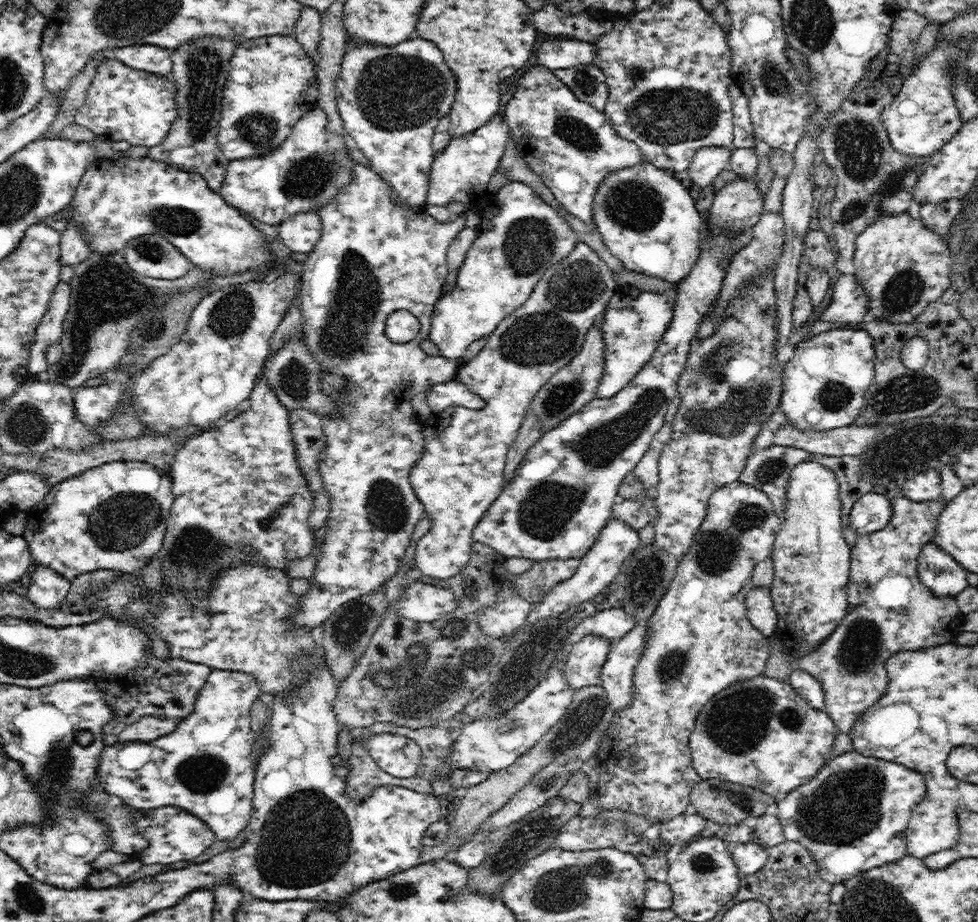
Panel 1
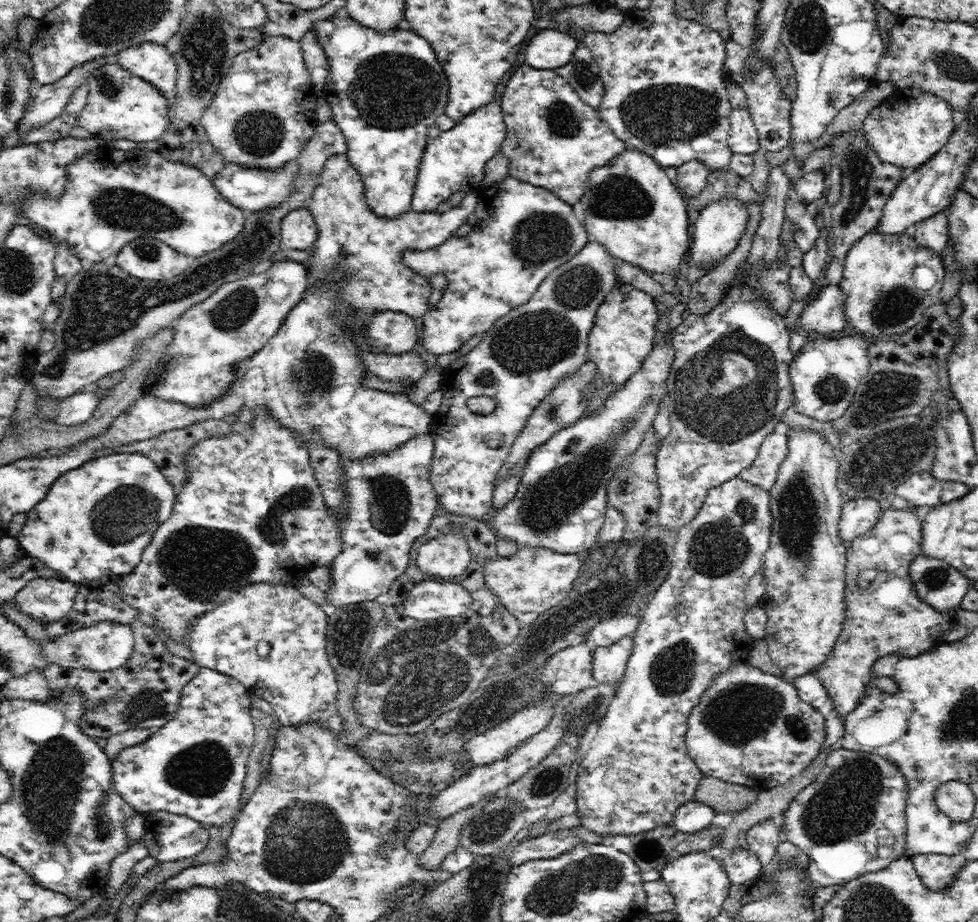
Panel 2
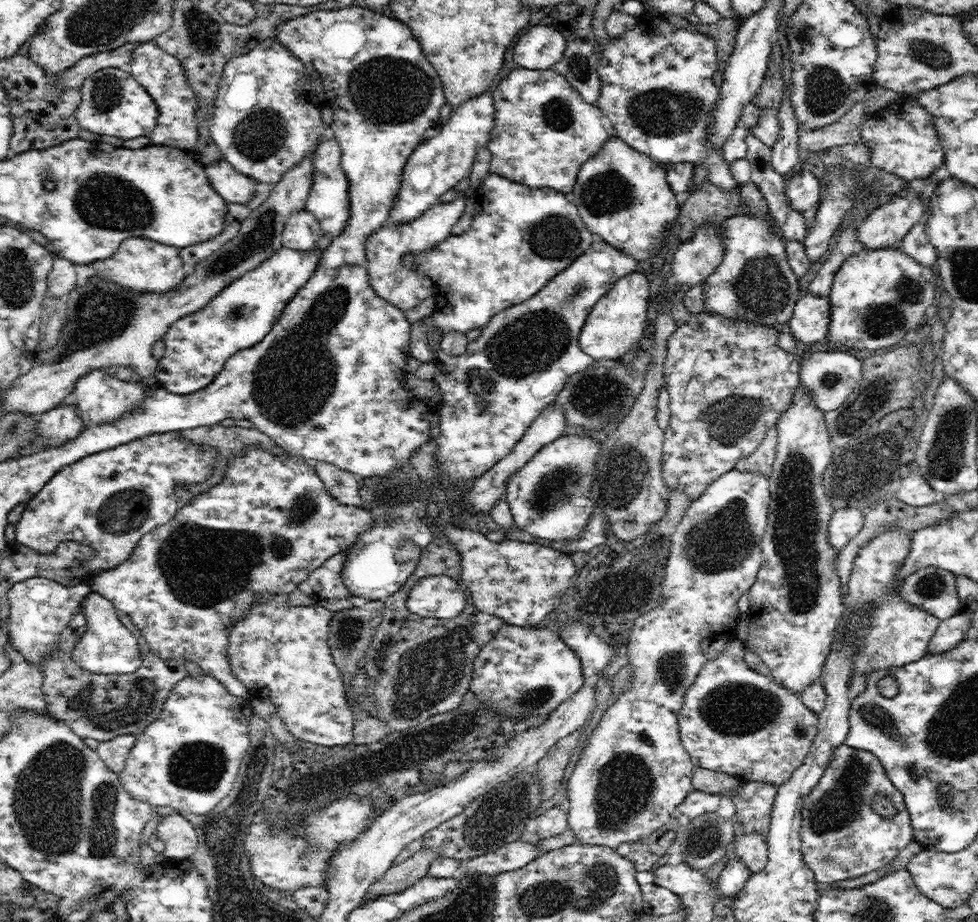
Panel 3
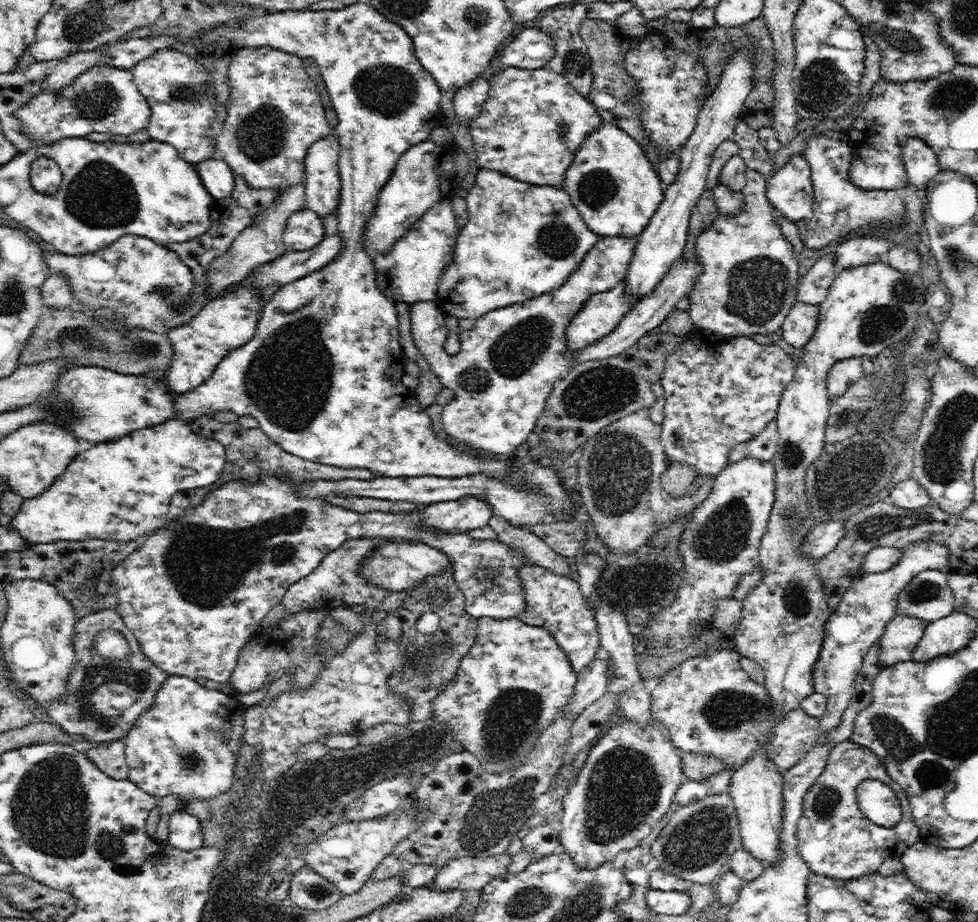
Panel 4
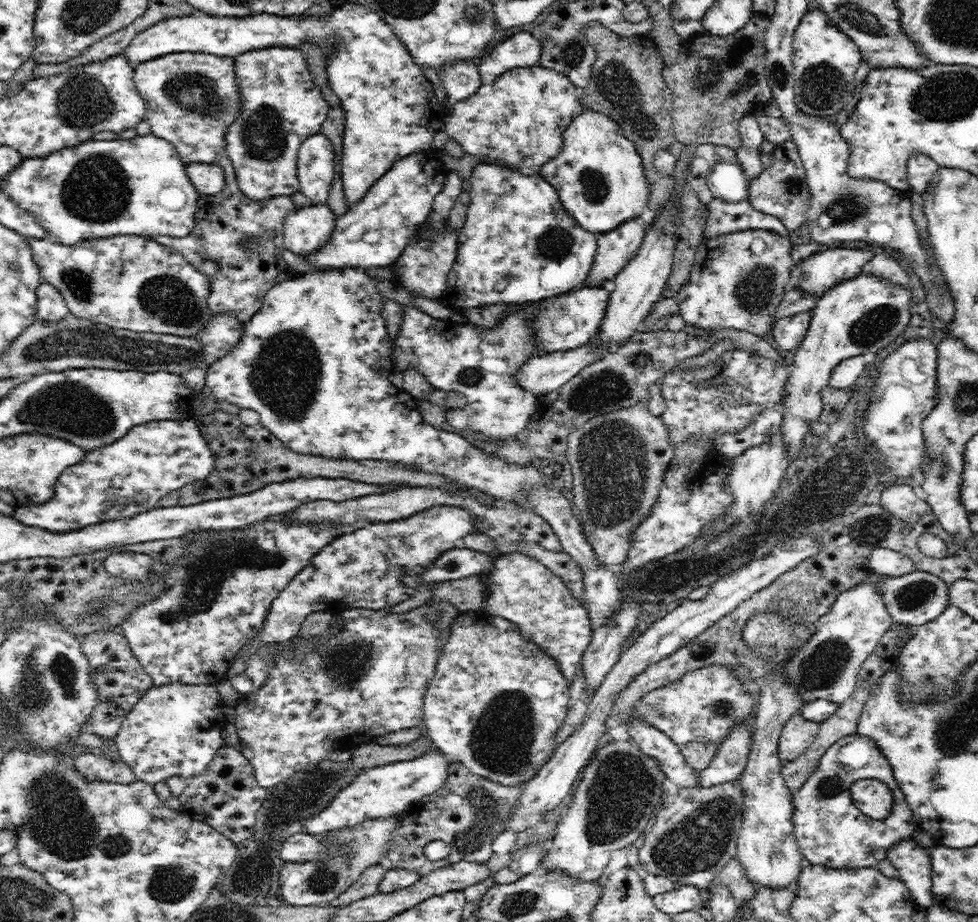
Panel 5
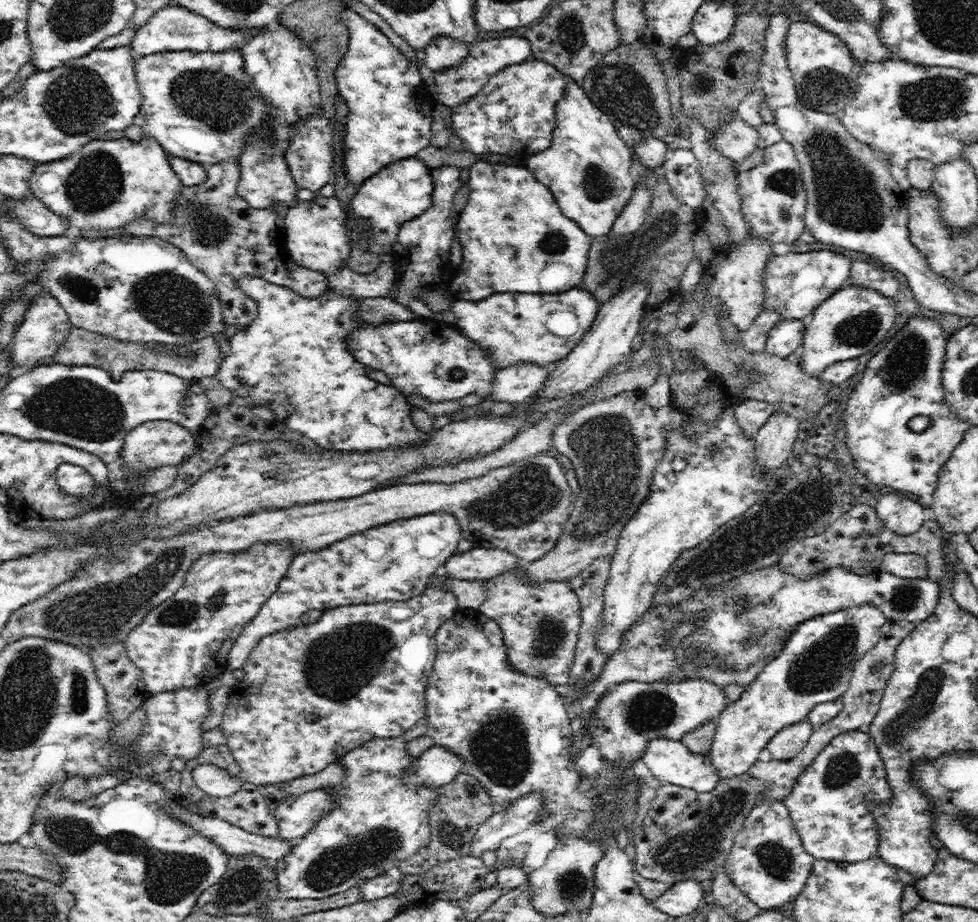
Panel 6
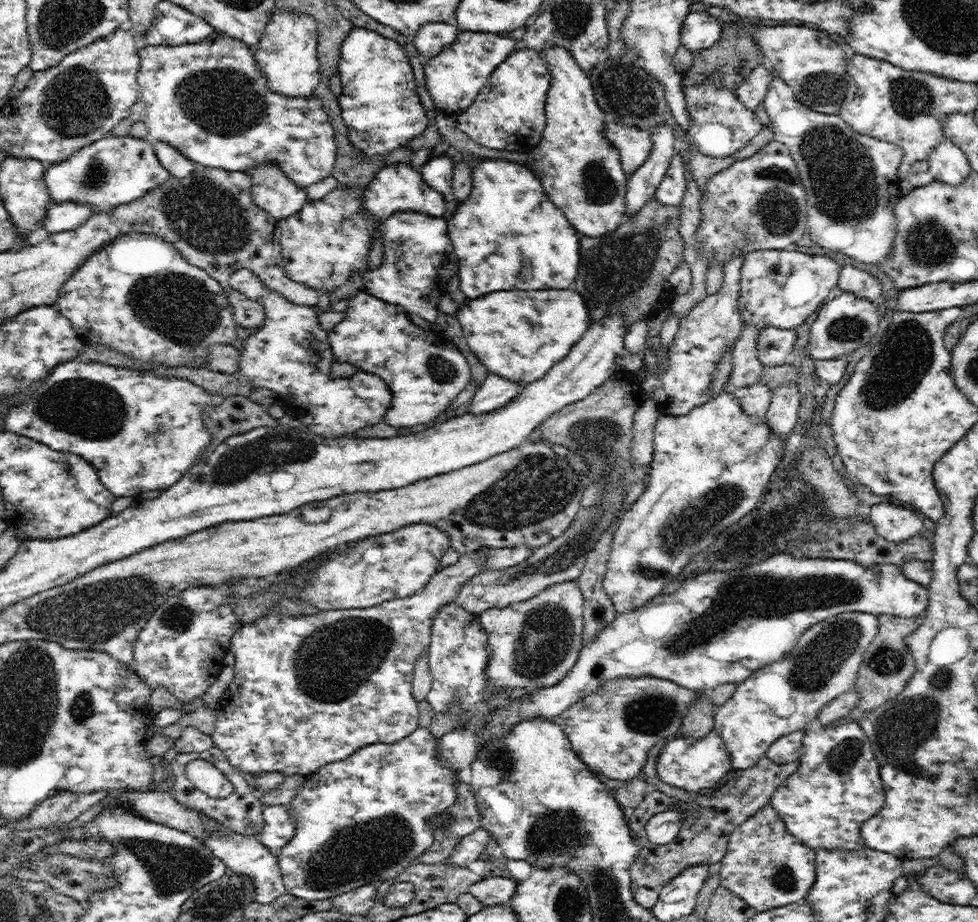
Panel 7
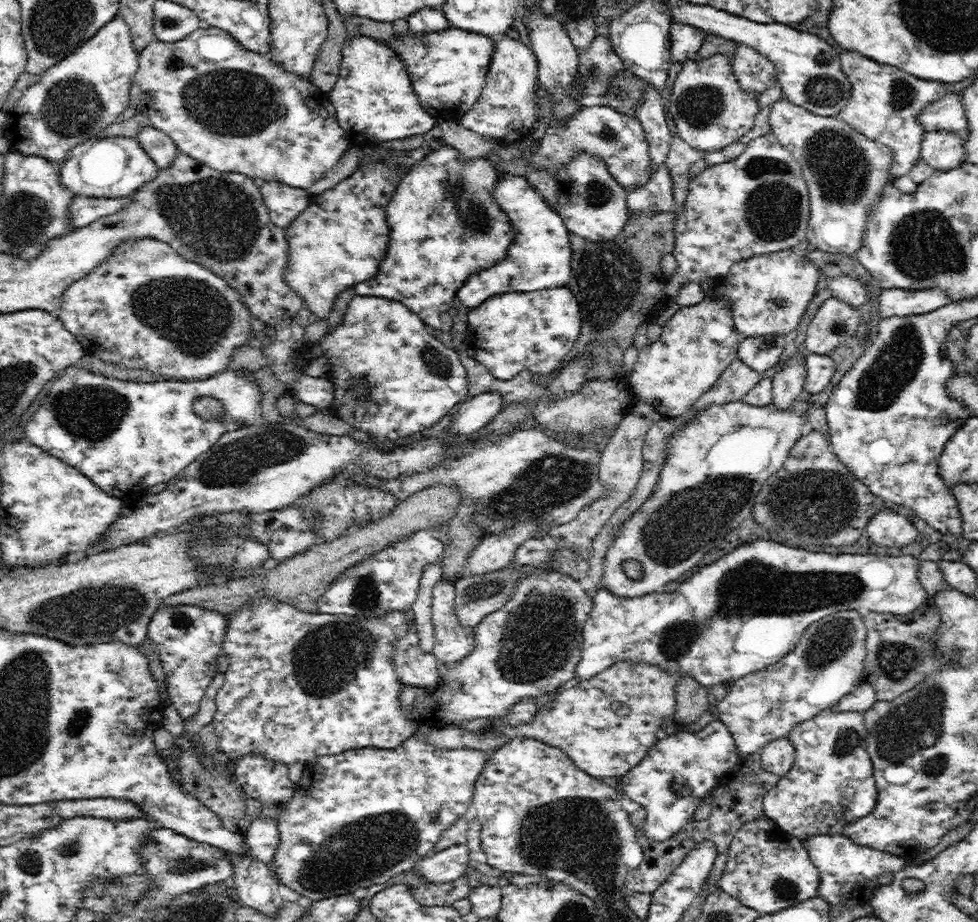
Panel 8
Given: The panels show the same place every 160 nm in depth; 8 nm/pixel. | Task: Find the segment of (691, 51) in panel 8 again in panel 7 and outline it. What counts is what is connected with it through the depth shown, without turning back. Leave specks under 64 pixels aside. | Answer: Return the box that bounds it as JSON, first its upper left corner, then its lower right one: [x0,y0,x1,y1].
[680,12,722,51]

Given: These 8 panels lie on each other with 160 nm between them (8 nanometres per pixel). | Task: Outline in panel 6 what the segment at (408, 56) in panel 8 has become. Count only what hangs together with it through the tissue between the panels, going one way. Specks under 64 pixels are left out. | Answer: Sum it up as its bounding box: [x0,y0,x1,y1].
[434,34,533,109]

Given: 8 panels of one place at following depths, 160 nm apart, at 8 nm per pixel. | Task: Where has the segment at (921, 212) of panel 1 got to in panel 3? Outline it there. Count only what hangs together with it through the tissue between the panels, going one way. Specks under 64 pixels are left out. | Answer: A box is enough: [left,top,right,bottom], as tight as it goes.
[899,221,936,267]

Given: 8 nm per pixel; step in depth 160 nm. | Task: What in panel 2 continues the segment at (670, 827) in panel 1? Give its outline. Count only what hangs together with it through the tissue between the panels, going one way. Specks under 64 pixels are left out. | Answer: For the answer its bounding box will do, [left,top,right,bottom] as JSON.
[670,799,716,837]

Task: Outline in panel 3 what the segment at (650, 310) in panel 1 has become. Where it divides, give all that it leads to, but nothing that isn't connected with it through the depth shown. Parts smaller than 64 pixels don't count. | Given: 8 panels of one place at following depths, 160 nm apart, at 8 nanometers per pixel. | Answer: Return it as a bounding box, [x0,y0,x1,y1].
[578,271,650,361]

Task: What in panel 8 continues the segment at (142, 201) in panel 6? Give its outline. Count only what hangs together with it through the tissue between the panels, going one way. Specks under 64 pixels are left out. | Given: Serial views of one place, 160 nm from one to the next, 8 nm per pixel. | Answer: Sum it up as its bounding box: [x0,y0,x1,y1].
[60,136,159,198]

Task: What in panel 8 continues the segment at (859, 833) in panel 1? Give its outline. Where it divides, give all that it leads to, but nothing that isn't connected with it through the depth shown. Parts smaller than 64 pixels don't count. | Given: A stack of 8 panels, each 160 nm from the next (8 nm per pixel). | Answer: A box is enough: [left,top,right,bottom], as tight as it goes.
[764,708,878,838]

